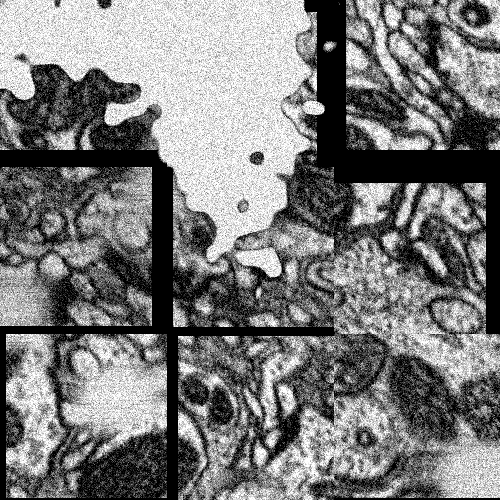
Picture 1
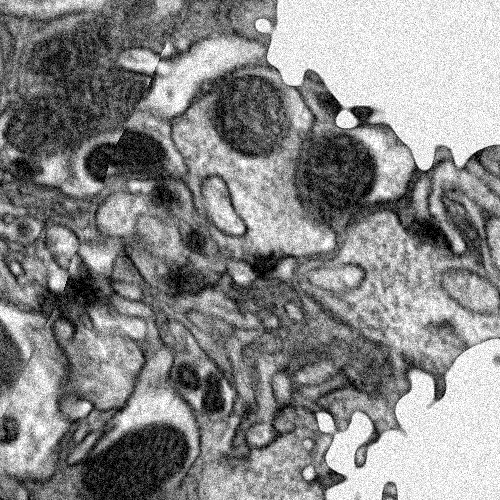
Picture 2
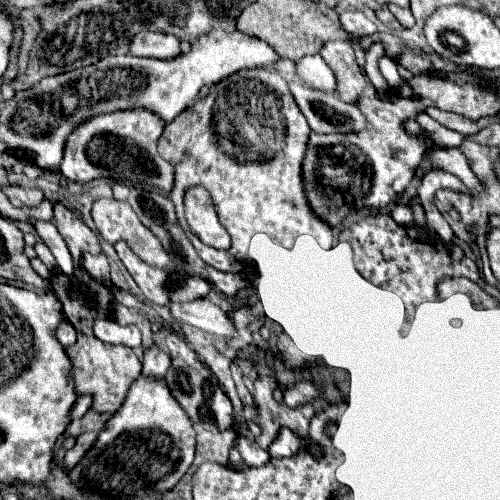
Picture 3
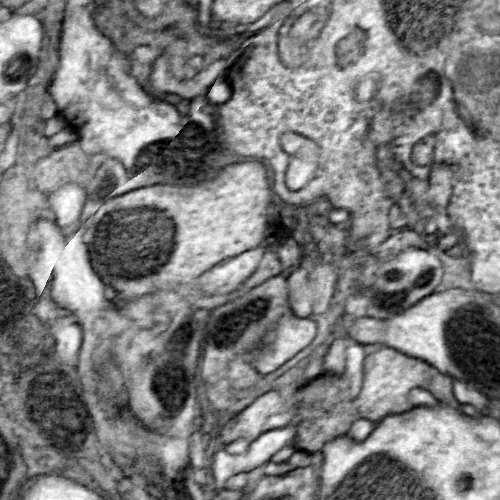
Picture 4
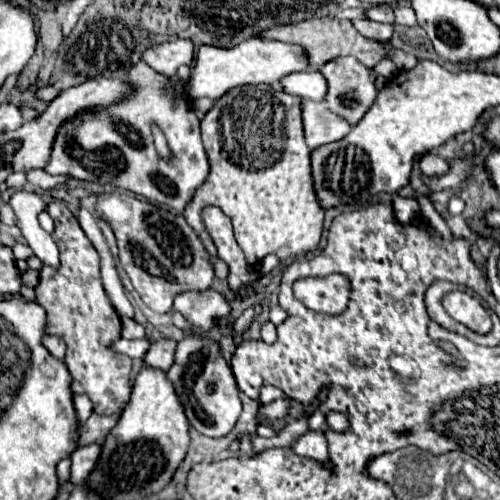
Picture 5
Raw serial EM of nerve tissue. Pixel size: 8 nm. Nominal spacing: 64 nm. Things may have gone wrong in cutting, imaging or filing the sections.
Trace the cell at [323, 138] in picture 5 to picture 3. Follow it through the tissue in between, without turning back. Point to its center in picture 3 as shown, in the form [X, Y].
[327, 114]

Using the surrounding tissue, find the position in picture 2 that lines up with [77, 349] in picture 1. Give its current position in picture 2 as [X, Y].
[75, 344]

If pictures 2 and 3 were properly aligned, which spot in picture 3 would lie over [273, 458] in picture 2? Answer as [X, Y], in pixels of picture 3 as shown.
[270, 479]

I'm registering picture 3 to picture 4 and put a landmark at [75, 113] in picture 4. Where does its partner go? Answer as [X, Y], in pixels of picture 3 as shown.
[401, 94]

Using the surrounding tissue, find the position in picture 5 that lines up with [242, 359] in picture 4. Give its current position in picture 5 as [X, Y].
[132, 235]

